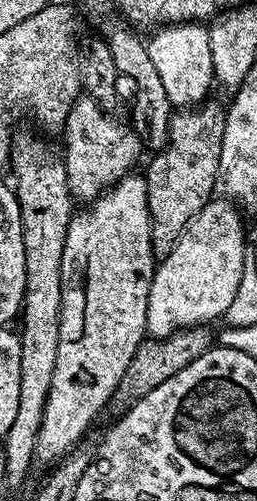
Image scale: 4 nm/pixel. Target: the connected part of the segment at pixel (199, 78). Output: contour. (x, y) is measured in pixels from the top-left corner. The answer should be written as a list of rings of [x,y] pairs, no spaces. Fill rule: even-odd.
[[[194,21],[169,24],[153,34],[156,35],[152,39],[149,37],[146,42],[150,60],[154,60],[158,76],[162,76],[162,85],[166,87],[166,96],[170,96],[173,107],[188,108],[203,103],[214,87],[208,26]]]

